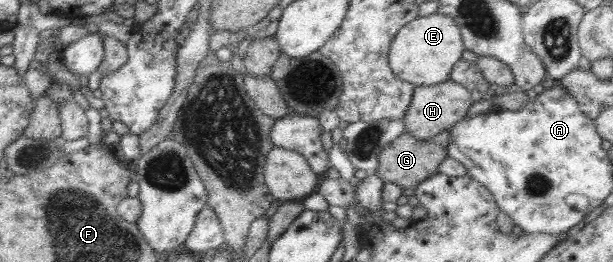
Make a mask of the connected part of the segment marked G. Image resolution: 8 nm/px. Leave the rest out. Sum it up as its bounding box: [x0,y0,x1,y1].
[376,131,451,189]

